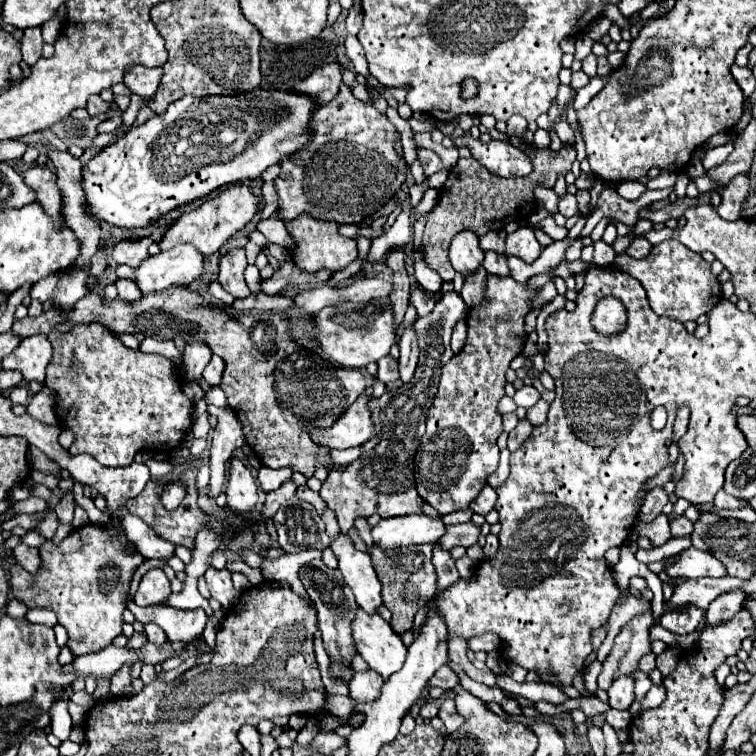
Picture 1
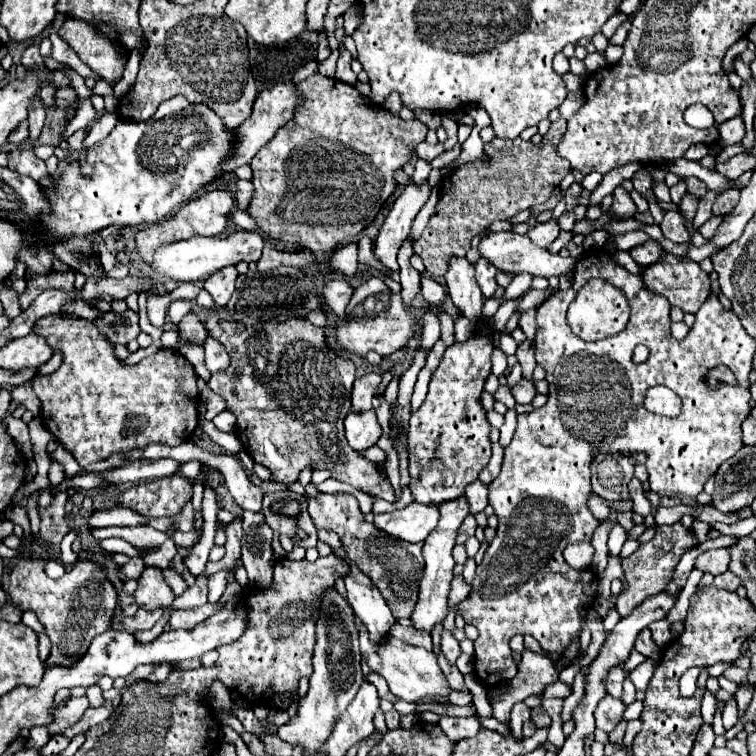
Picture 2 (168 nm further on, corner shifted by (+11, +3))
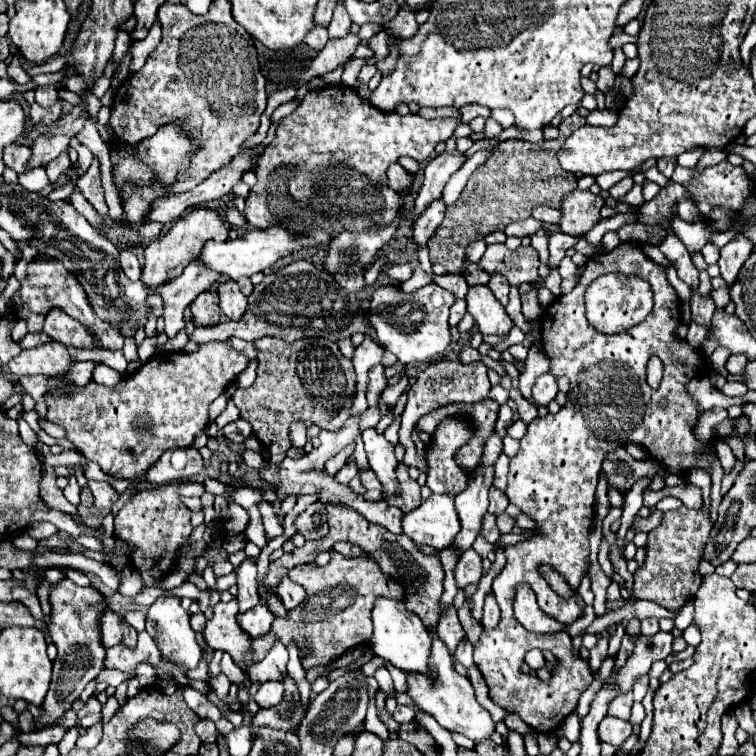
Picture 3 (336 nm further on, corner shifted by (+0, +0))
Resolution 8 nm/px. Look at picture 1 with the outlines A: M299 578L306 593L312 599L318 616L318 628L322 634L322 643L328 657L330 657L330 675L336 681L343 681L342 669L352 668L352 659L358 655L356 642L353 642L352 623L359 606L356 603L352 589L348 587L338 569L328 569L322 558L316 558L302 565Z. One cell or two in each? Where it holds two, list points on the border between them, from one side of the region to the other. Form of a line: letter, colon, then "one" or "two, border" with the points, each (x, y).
A: one

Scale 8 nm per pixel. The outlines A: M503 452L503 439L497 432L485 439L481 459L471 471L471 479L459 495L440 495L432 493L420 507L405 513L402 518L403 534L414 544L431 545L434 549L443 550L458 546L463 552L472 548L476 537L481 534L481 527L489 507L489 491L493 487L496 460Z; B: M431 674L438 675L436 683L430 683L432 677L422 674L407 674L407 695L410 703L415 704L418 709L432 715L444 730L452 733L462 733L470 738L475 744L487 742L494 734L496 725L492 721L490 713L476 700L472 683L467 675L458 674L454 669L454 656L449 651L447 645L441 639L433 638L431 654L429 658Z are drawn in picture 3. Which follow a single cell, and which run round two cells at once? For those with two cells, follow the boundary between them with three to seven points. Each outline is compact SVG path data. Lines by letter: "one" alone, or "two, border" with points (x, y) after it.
A: two, border (455, 496), (454, 507), (459, 518), (460, 530), (454, 538), (453, 545)
B: one

